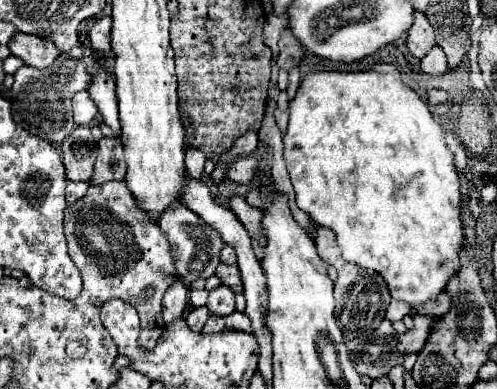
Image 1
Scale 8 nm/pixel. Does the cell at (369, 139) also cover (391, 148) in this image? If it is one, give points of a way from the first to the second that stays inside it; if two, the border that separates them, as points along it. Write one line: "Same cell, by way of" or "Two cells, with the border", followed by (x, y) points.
Same cell, by way of (380, 144)

